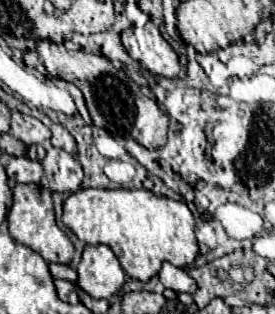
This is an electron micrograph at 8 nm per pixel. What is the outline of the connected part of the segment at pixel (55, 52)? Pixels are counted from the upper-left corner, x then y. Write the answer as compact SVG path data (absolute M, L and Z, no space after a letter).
M38 40L36 52L40 54L50 76L72 82L82 90L94 126L108 130L112 136L132 136L138 144L142 144L148 150L158 150L166 144L166 112L158 108L154 98L144 96L140 92L140 86L132 78L128 78L122 70L116 70L108 58L104 58L102 54L86 54L82 50L70 52L62 44L50 40Z

